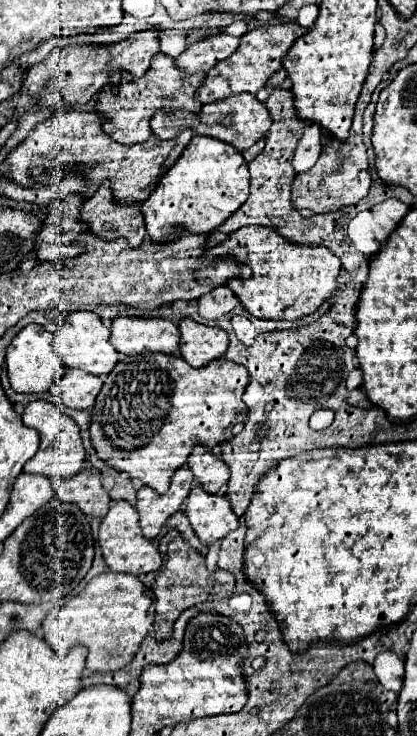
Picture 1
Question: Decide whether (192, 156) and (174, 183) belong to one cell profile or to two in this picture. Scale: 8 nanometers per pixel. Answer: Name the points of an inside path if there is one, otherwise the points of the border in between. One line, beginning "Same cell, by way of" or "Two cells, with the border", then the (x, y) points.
Same cell, by way of (183, 185)

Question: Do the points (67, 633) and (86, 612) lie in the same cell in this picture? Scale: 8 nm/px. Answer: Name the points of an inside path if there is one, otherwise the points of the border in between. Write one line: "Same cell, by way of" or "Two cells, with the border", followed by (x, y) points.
Same cell, by way of (78, 620)

